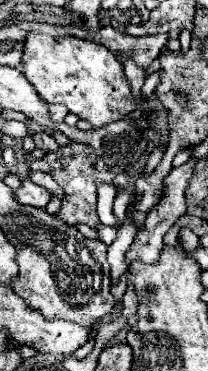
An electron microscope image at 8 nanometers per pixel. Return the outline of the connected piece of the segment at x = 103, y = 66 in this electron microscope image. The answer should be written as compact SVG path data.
M28 32L22 52L22 72L36 88L38 96L48 104L64 104L72 114L102 128L120 120L136 106L124 68L112 50L92 40L76 40L74 36L52 38L48 34Z

